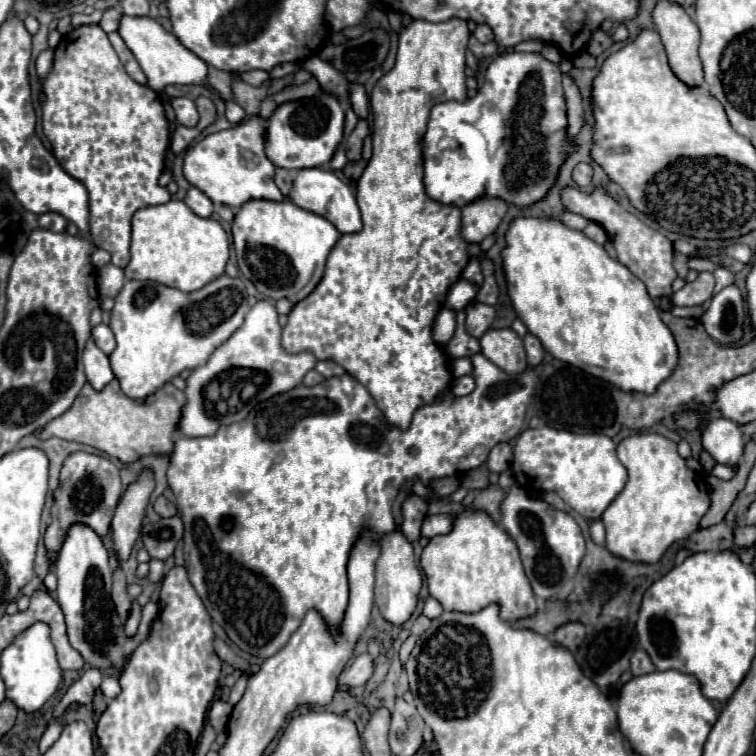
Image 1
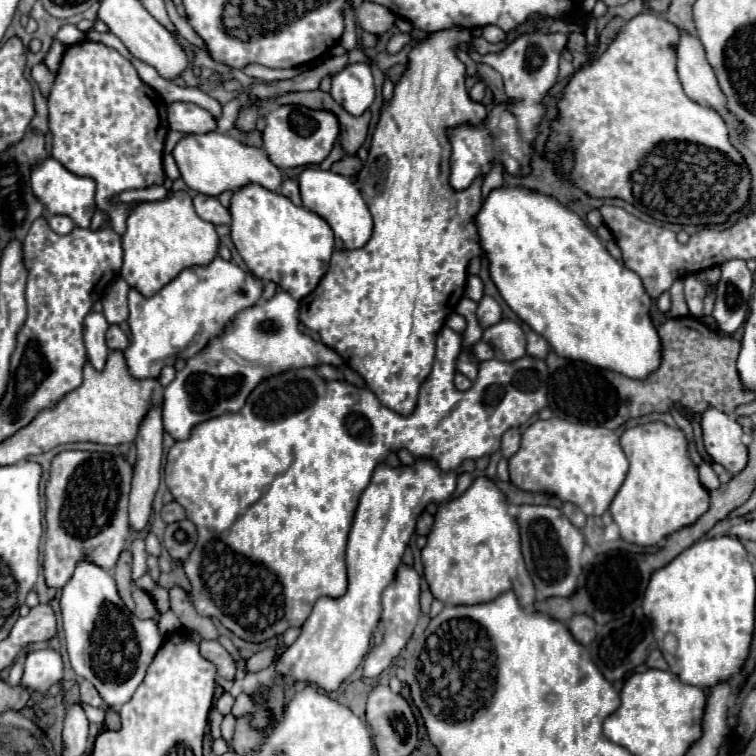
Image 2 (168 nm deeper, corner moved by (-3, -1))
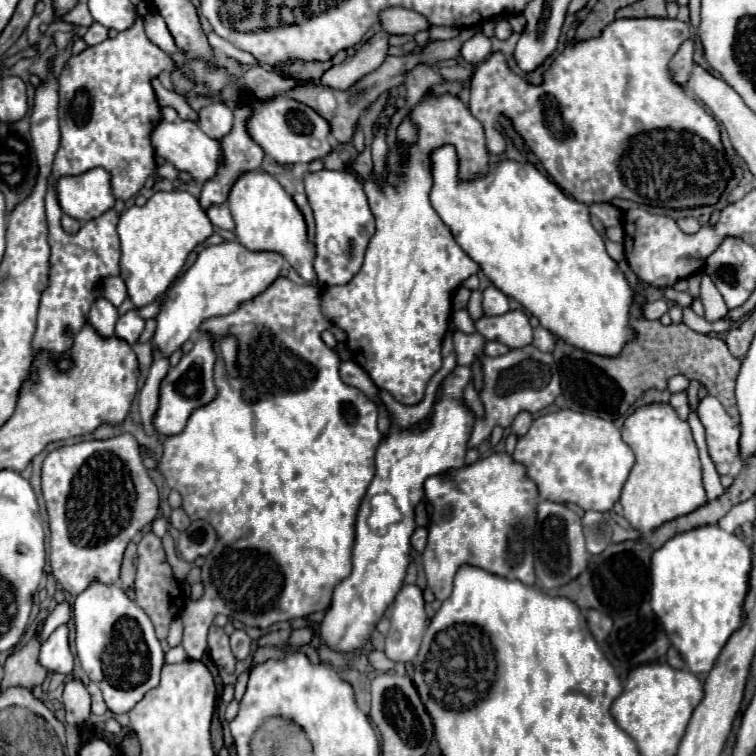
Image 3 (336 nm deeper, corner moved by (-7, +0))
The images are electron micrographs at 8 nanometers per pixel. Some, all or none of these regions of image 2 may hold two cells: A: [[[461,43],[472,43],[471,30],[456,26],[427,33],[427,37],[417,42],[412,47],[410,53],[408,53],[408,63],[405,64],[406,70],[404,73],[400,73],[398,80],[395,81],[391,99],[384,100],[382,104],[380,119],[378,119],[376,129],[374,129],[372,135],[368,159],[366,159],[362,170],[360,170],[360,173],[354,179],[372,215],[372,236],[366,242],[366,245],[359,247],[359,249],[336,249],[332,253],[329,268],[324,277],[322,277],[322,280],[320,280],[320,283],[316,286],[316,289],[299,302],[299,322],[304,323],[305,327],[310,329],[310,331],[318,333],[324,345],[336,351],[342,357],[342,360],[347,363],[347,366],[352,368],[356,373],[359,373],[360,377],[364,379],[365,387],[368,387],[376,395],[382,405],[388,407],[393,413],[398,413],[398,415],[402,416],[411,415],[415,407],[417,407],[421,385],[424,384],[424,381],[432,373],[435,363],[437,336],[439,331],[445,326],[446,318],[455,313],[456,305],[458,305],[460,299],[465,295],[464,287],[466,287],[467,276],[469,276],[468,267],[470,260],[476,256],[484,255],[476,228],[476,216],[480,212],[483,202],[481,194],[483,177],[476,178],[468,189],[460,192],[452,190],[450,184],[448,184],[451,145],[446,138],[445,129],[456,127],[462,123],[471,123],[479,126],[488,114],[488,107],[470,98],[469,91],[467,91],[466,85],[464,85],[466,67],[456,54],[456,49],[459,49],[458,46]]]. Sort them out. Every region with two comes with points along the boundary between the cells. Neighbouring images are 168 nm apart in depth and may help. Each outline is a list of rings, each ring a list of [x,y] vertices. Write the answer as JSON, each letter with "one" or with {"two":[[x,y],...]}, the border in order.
{"A":"one"}

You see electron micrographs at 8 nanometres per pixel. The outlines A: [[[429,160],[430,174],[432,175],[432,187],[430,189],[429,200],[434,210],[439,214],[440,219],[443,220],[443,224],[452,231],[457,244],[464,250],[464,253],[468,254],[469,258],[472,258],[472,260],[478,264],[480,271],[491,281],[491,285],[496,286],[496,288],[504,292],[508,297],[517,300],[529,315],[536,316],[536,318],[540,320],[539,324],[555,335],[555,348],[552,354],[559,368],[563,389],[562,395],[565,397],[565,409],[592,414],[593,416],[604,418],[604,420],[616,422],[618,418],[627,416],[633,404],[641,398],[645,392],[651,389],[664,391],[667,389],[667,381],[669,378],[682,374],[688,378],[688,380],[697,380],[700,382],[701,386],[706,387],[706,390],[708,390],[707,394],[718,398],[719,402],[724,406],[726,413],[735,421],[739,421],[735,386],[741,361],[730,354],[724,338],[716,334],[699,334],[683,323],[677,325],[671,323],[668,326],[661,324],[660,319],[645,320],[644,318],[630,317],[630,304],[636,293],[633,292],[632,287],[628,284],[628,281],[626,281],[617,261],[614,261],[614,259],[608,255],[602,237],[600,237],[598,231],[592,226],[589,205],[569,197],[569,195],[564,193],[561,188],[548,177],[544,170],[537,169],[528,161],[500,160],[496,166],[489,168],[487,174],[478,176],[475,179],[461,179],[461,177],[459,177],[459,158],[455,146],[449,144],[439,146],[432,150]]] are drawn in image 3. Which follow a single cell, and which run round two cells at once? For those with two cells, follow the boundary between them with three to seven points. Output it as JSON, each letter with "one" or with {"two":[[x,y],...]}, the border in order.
{"A":{"two":[[629,316],[627,323],[633,337],[616,355],[600,355],[558,336],[556,338]]}}

